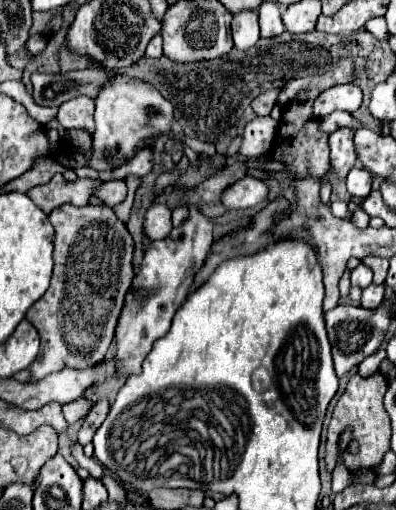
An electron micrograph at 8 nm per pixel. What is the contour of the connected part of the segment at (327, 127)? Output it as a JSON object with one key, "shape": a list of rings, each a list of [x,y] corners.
{"shape":[[[335,110],[335,112],[331,112],[329,116],[325,116],[325,118],[319,120],[319,128],[321,128],[323,132],[327,132],[327,134],[333,134],[333,132],[337,132],[337,130],[343,128],[343,126],[349,126],[349,128],[357,130],[357,128],[363,126],[363,122],[357,120],[353,114],[343,112],[343,110]]]}

